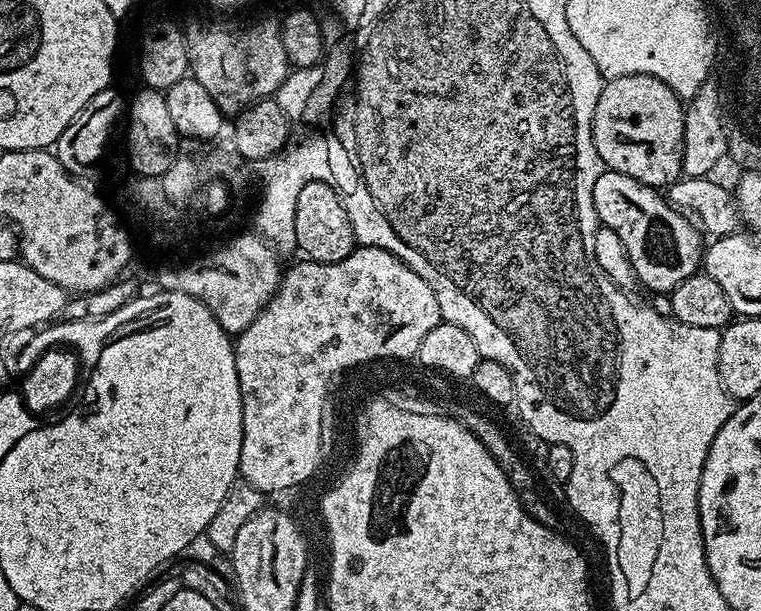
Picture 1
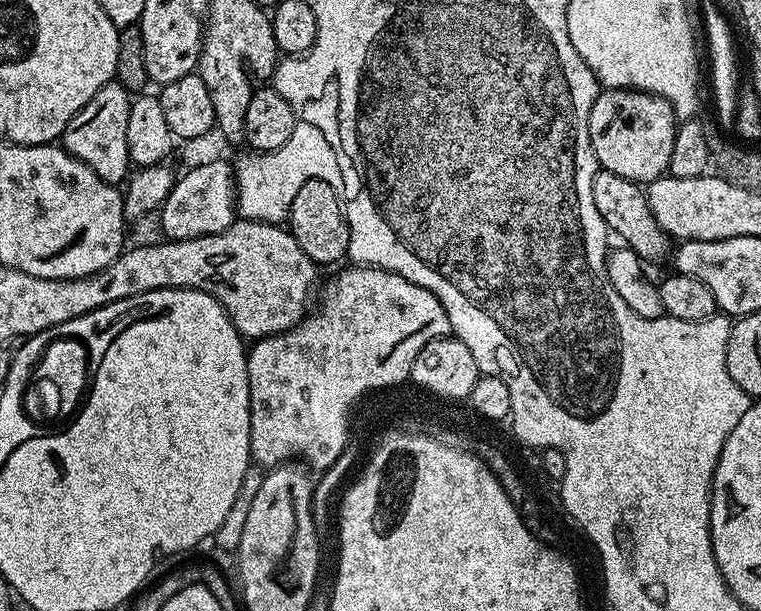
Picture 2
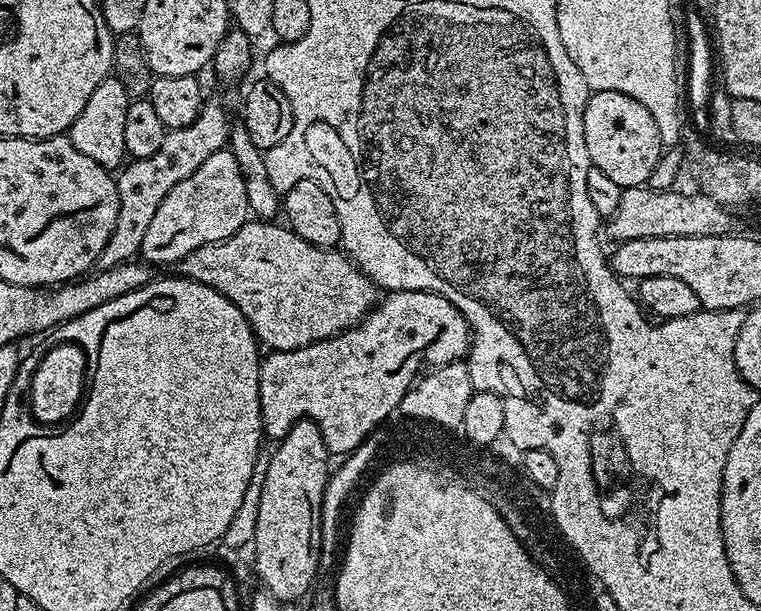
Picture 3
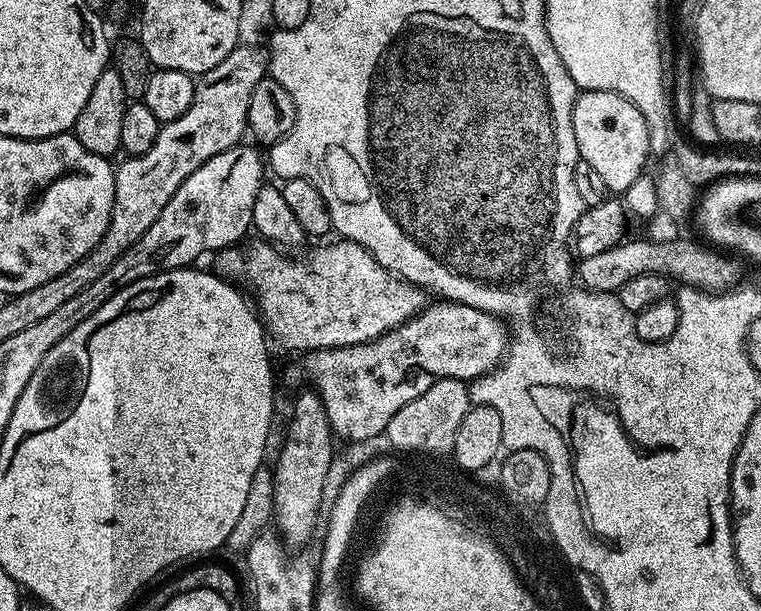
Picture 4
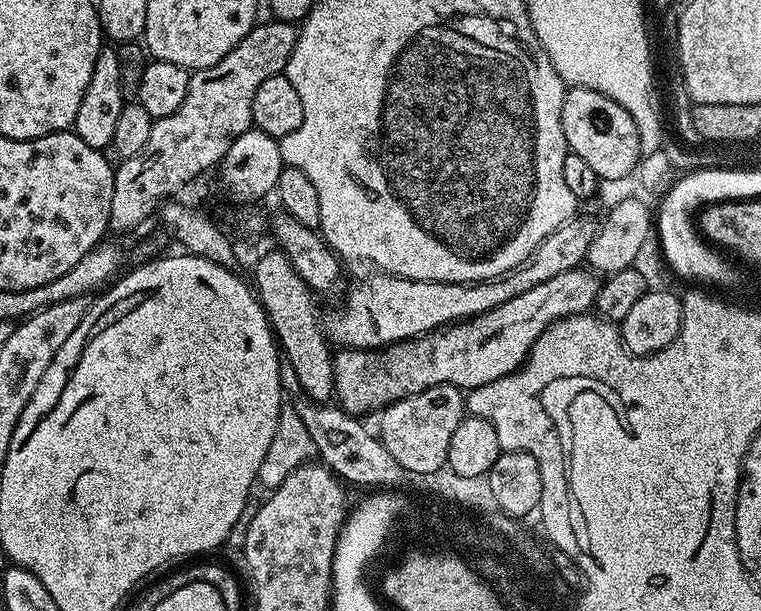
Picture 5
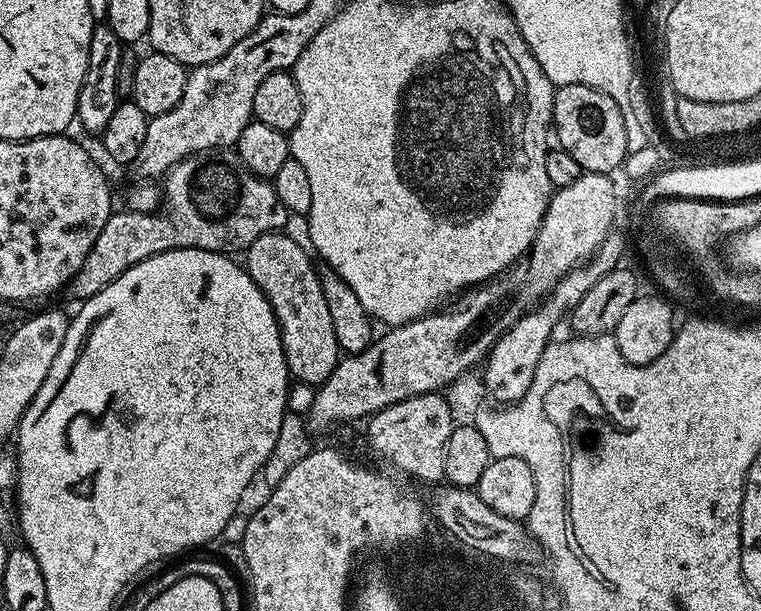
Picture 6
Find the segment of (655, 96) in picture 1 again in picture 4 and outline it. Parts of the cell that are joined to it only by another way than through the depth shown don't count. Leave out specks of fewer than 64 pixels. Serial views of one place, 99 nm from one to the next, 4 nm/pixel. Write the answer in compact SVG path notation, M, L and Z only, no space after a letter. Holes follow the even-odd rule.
M581 91L572 107L572 121L581 160L590 162L590 166L594 166L594 171L601 176L609 193L623 194L628 187L634 185L636 178L646 172L644 163L650 160L646 118L642 118L640 111L626 98L622 98L617 92Z

